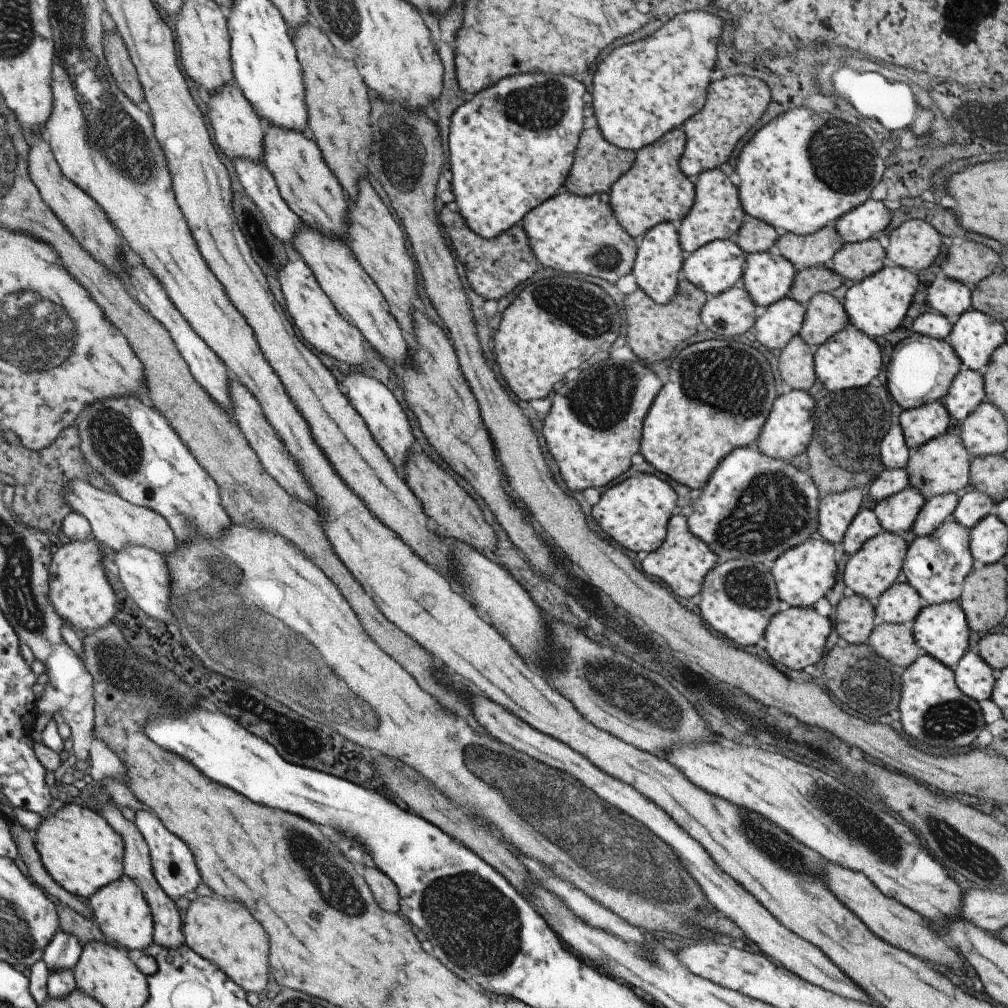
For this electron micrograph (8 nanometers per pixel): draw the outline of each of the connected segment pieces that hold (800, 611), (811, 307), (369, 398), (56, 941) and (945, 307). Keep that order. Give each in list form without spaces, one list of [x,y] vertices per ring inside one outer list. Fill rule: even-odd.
[[[789,607],[780,611],[768,624],[766,634],[766,652],[774,662],[785,664],[792,670],[802,670],[810,664],[816,664],[824,654],[826,638],[832,632],[828,617],[820,615],[813,607]]]
[[[829,293],[816,294],[805,308],[805,318],[798,336],[815,349],[840,333],[848,321],[843,305]]]
[[[354,370],[348,374],[342,382],[342,386],[346,388],[346,396],[352,402],[354,410],[366,420],[366,426],[370,428],[374,440],[378,442],[378,446],[386,452],[386,456],[392,460],[392,464],[396,468],[400,468],[404,464],[404,458],[408,454],[408,450],[412,448],[414,436],[412,436],[412,427],[408,422],[406,413],[394,397],[394,394],[382,382],[362,374],[362,370]]]
[[[59,929],[44,950],[42,959],[49,972],[56,972],[60,968],[73,969],[81,952],[82,944],[78,942],[78,936]]]
[[[940,273],[928,288],[928,303],[931,310],[954,324],[964,312],[972,308],[971,290]]]

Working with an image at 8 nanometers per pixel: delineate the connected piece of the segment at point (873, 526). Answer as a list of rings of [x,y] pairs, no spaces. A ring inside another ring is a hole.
[[[861,508],[856,514],[852,524],[848,526],[842,546],[846,554],[854,554],[869,538],[880,534],[883,531],[876,512],[870,508]]]

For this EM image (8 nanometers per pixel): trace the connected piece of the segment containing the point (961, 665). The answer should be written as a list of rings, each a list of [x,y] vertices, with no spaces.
[[[966,651],[953,670],[958,688],[970,698],[991,700],[996,684],[997,671],[979,654]]]

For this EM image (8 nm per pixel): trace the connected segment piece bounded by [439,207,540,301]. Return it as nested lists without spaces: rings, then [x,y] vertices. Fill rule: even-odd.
[[[447,207],[441,210],[439,223],[448,232],[448,238],[459,260],[466,267],[470,288],[485,301],[497,301],[512,292],[518,284],[537,276],[540,264],[536,254],[532,252],[531,243],[521,222],[492,239],[480,237],[466,224],[460,212],[454,212]]]

